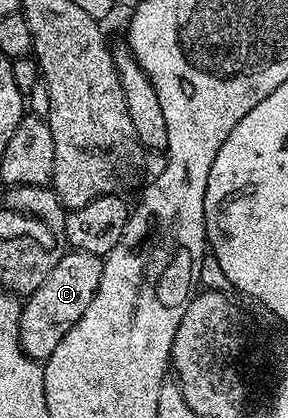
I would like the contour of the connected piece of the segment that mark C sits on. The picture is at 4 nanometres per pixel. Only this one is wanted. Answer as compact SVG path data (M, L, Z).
M68 250L61 262L53 266L53 274L49 274L49 278L45 278L45 282L41 282L41 286L37 286L37 290L26 297L19 314L19 344L29 359L45 362L53 350L57 350L61 338L65 338L81 314L89 310L102 274L103 260L100 257Z

